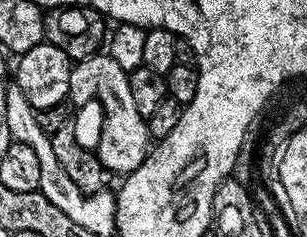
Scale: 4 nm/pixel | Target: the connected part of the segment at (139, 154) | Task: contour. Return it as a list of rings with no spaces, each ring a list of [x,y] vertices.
[[[98,53],[92,55],[90,59],[73,63],[69,99],[72,102],[89,103],[93,98],[97,98],[105,110],[105,120],[101,123],[101,136],[95,144],[99,161],[105,170],[114,176],[129,175],[135,169],[139,169],[139,165],[143,165],[143,161],[149,156],[151,150],[149,124],[135,107],[128,74],[108,53]]]

